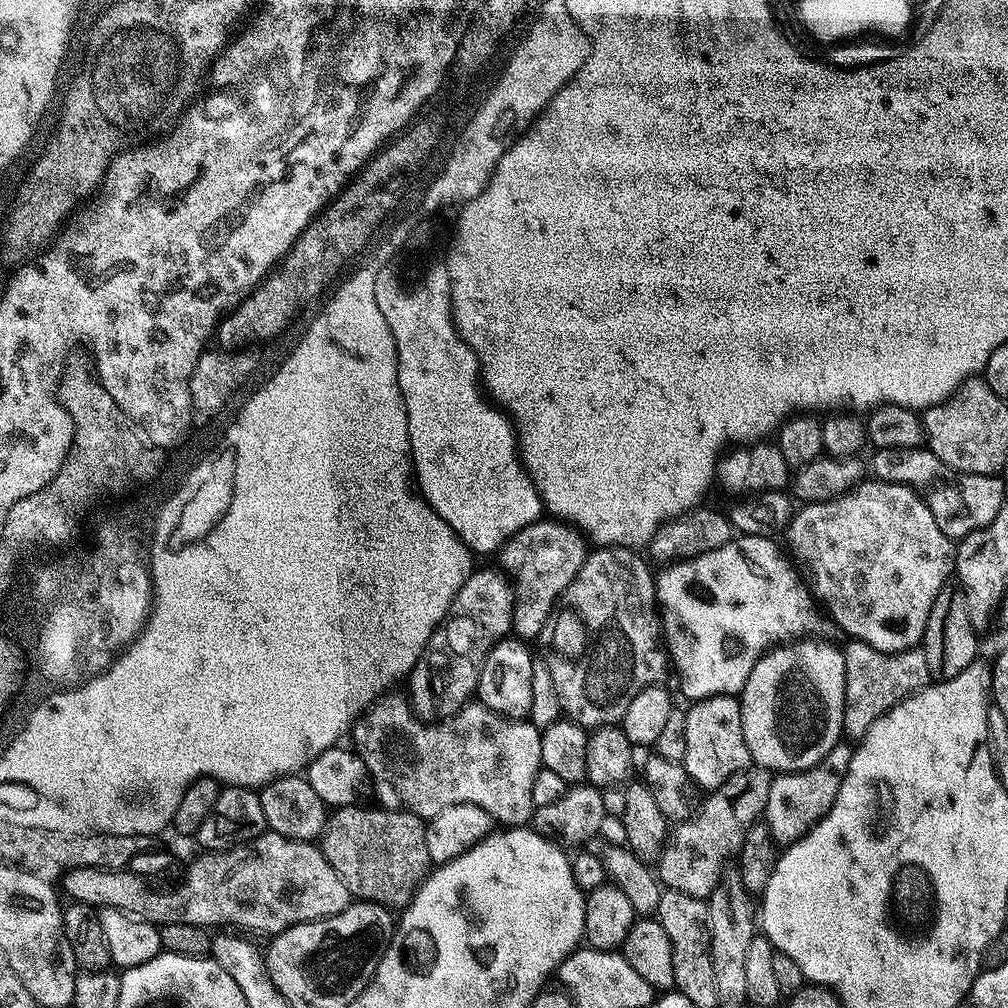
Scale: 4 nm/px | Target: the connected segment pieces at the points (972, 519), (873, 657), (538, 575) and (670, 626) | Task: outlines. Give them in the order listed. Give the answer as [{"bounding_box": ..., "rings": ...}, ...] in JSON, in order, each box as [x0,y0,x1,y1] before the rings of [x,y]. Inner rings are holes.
[{"bounding_box":[870,448,1006,542],"rings":[[[877,448],[871,453],[870,472],[877,480],[886,484],[905,484],[911,488],[934,514],[938,530],[953,542],[970,535],[974,530],[982,530],[994,522],[994,514],[1002,510],[1006,503],[1004,484],[999,475],[983,476],[969,472],[956,472],[941,462],[933,452],[910,448]]]},{"bounding_box":[842,639,933,742],"rings":[[[849,639],[842,651],[846,662],[846,702],[844,703],[843,735],[849,741],[859,742],[891,708],[913,692],[927,688],[933,679],[930,666],[926,666],[923,647],[907,648],[905,652],[874,650],[861,640]]]},{"bounding_box":[499,518,585,642],"rings":[[[541,518],[518,530],[499,549],[499,567],[512,585],[512,632],[525,642],[539,637],[548,625],[556,600],[584,565],[585,537],[571,525],[555,518]]]},{"bounding_box":[655,535,834,702],"rings":[[[737,535],[735,538],[727,540],[718,550],[710,550],[706,554],[698,554],[689,560],[678,560],[667,565],[664,573],[655,577],[656,582],[656,603],[660,619],[662,621],[662,635],[670,657],[671,667],[674,672],[680,675],[680,688],[688,692],[689,701],[695,702],[705,700],[711,696],[736,696],[746,686],[746,678],[750,670],[760,661],[760,657],[765,650],[779,645],[781,642],[792,642],[797,638],[828,638],[834,632],[834,625],[831,619],[826,618],[821,605],[815,596],[812,595],[807,583],[802,579],[795,563],[776,545],[775,539],[766,537],[754,537]]]}]

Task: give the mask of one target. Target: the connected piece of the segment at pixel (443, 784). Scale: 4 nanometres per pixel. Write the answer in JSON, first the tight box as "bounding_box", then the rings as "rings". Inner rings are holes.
{"bounding_box":[350,694,542,826],"rings":[[[385,694],[360,717],[355,725],[354,731],[351,733],[350,740],[354,745],[354,751],[357,756],[364,759],[364,765],[368,767],[368,774],[371,783],[376,788],[376,796],[381,805],[388,806],[393,800],[393,805],[399,806],[403,811],[413,812],[421,818],[431,818],[437,816],[442,810],[446,810],[446,806],[454,806],[455,804],[473,804],[474,806],[482,806],[482,810],[486,810],[486,814],[492,816],[493,821],[500,826],[524,826],[532,819],[534,811],[532,806],[532,791],[534,790],[534,778],[539,774],[542,767],[540,759],[542,758],[542,742],[540,737],[542,732],[529,723],[527,719],[509,720],[506,716],[499,716],[497,712],[492,712],[486,705],[479,702],[469,702],[463,708],[448,717],[447,720],[439,722],[425,722],[419,719],[415,712],[412,711],[412,705],[408,703],[403,695],[392,696],[396,694]]]}

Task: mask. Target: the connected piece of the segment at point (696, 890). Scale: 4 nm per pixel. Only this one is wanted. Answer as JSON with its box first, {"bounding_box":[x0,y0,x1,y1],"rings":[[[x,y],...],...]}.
{"bounding_box":[658,766,773,898],"rings":[[[749,766],[738,770],[720,788],[711,789],[697,807],[696,815],[679,821],[671,829],[658,861],[658,879],[664,888],[673,888],[691,896],[707,898],[722,882],[728,859],[739,853],[746,830],[763,817],[770,798],[773,773],[767,768]]]}

